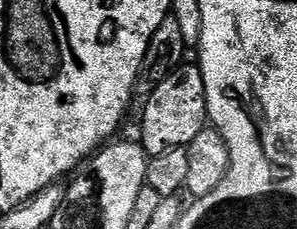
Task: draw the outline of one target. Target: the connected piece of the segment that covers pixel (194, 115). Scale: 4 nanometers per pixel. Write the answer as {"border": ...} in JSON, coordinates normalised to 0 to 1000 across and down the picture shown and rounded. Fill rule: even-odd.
{"border":[[[620,275],[593,297],[492,441],[465,594],[495,681],[532,686],[586,646],[626,642],[697,550],[697,432],[680,306],[660,275]]]}

